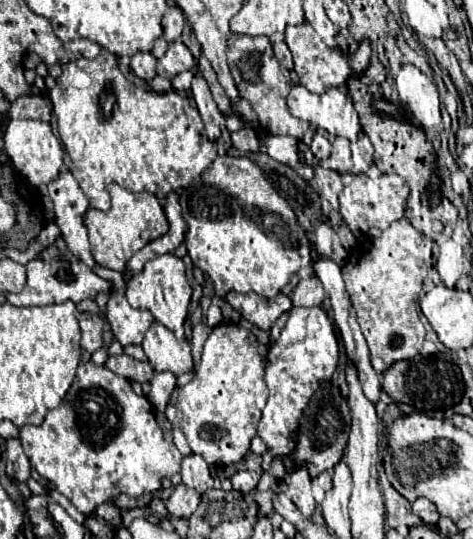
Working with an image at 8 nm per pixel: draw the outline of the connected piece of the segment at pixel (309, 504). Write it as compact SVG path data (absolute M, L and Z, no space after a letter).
M298 467L294 473L290 473L286 491L288 491L288 497L294 501L294 505L300 509L300 513L306 519L312 519L316 511L316 501L312 495L312 477L308 475L306 467Z

